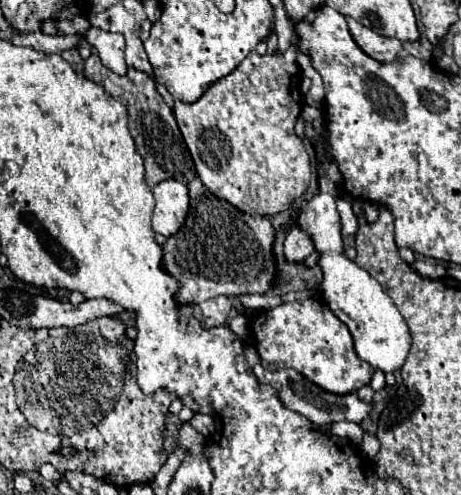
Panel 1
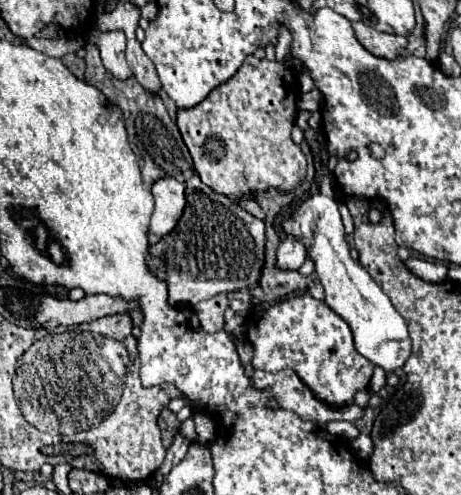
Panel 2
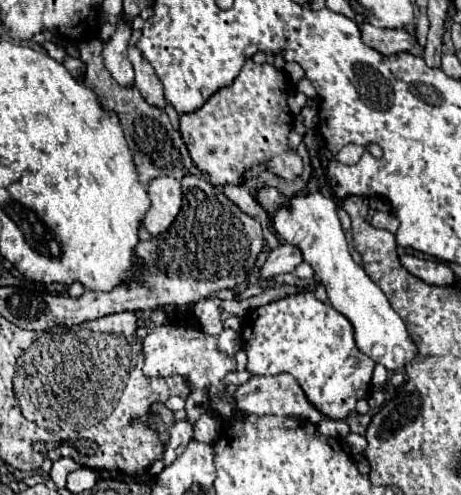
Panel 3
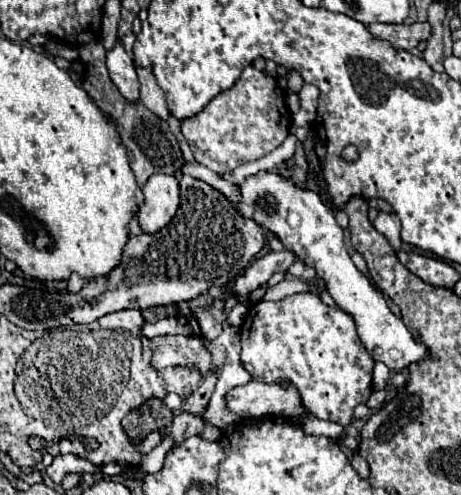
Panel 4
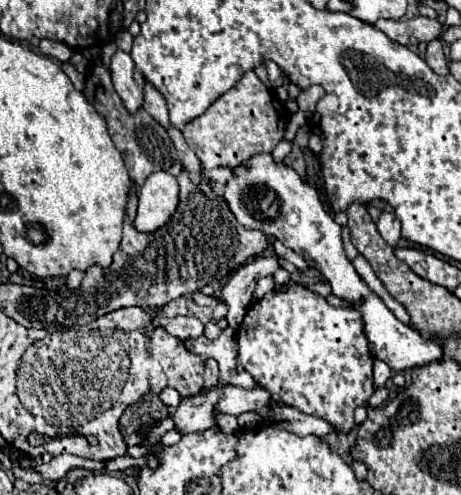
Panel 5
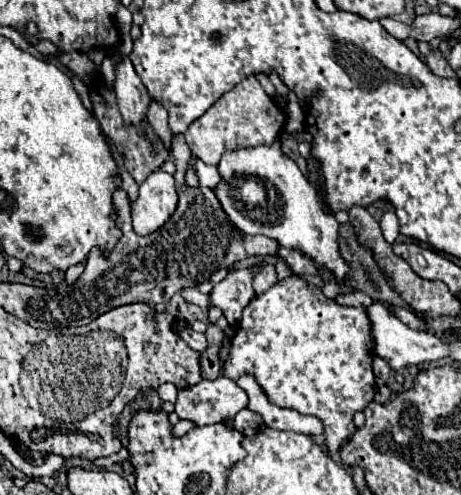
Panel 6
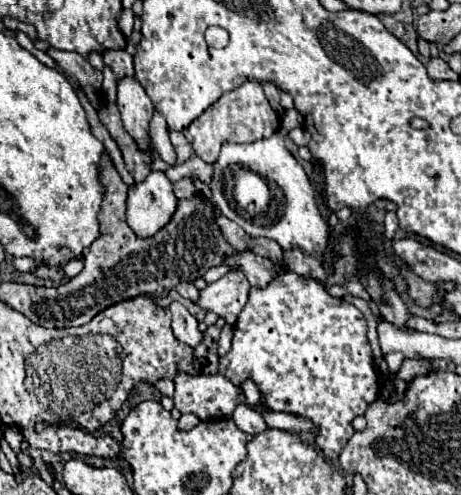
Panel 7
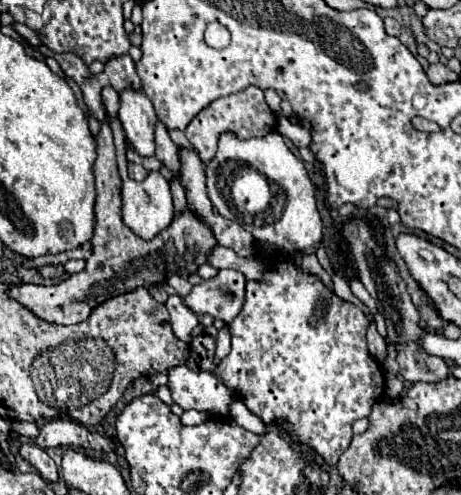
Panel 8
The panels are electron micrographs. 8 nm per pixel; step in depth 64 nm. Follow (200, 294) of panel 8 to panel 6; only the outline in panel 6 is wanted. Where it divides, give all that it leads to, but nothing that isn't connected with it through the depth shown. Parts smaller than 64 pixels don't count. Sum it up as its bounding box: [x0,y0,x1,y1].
[210,268,254,328]

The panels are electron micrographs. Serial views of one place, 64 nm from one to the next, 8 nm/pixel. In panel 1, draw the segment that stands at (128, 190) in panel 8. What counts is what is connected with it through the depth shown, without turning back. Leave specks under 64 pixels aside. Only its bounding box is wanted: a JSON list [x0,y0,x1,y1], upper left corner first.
[152,180,190,236]

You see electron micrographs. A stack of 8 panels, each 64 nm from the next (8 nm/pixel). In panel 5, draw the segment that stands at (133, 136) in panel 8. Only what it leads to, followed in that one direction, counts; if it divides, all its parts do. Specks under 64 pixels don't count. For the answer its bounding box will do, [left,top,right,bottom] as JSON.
[110,50,144,112]

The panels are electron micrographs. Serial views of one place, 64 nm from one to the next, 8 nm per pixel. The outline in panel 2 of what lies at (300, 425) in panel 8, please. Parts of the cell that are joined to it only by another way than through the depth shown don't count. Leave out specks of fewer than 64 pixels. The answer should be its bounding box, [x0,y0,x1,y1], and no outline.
[248,294,374,406]

